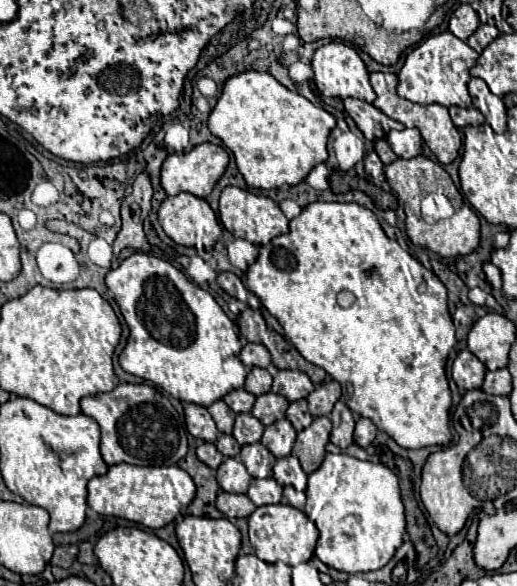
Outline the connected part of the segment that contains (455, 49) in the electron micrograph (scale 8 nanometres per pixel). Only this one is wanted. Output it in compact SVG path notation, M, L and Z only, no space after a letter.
M450 31L432 35L408 53L406 63L398 73L400 77L398 95L418 105L438 103L444 107L452 107L452 105L472 107L472 101L468 95L468 81L470 81L468 71L476 63L476 59L478 59L478 53L470 49L462 39L454 37Z

